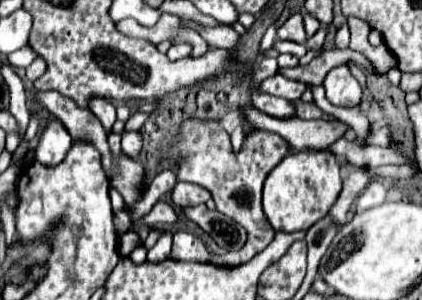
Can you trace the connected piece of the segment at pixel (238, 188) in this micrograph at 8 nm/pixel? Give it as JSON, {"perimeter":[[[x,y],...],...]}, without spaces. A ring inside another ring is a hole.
{"perimeter":[[[185,119],[177,135],[169,143],[169,159],[171,171],[175,173],[177,181],[189,181],[205,187],[211,191],[215,199],[217,211],[231,217],[233,221],[241,223],[247,229],[247,243],[237,253],[227,253],[221,257],[211,255],[211,263],[215,265],[241,265],[247,263],[253,255],[263,251],[275,237],[273,227],[267,223],[267,217],[261,207],[261,187],[269,171],[289,153],[291,145],[267,131],[253,131],[245,137],[241,149],[235,153],[229,141],[229,133],[221,127],[217,119]]]}

